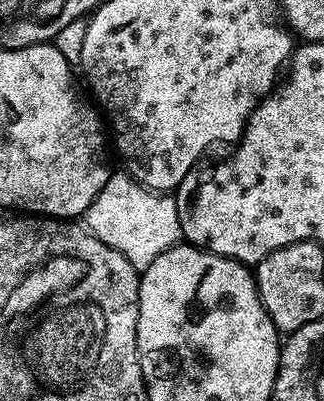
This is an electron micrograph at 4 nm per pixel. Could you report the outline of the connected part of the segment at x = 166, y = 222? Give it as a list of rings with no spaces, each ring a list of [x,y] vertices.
[[[126,172],[112,173],[108,177],[105,188],[101,188],[93,204],[89,204],[85,226],[93,236],[97,236],[97,240],[121,252],[121,256],[125,256],[129,264],[133,264],[133,268],[140,272],[149,268],[149,264],[153,264],[161,252],[170,246],[180,245],[183,238],[174,197],[167,192],[148,190]]]

